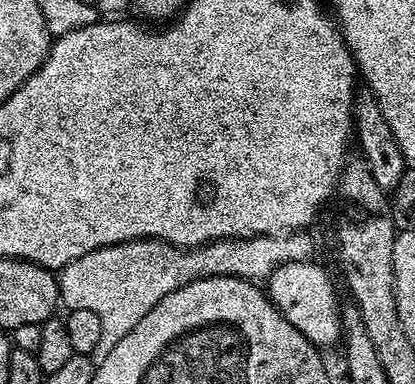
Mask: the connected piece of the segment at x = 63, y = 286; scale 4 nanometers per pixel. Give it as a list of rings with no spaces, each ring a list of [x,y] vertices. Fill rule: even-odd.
[[[305,232],[295,234],[264,234],[258,238],[223,238],[219,242],[208,242],[206,246],[194,246],[192,248],[182,248],[172,246],[170,242],[160,242],[157,238],[140,238],[134,242],[124,242],[123,244],[115,244],[107,248],[99,248],[90,254],[84,254],[79,260],[75,260],[71,264],[67,264],[59,271],[59,302],[62,307],[69,310],[78,310],[79,308],[87,308],[87,312],[95,312],[95,316],[99,316],[99,325],[103,328],[103,336],[99,340],[96,348],[98,355],[105,355],[111,352],[111,348],[115,344],[119,344],[119,340],[123,340],[123,336],[127,336],[127,332],[131,332],[131,328],[135,328],[135,324],[139,324],[139,320],[143,320],[143,316],[147,316],[147,312],[151,312],[151,308],[155,308],[155,304],[159,304],[159,300],[163,300],[163,296],[167,296],[171,292],[175,292],[180,286],[187,285],[188,282],[194,282],[196,278],[210,278],[212,274],[219,276],[235,276],[236,278],[247,278],[250,280],[261,280],[272,274],[275,268],[279,268],[288,262],[303,262],[314,257],[313,242],[309,239],[310,235]]]

